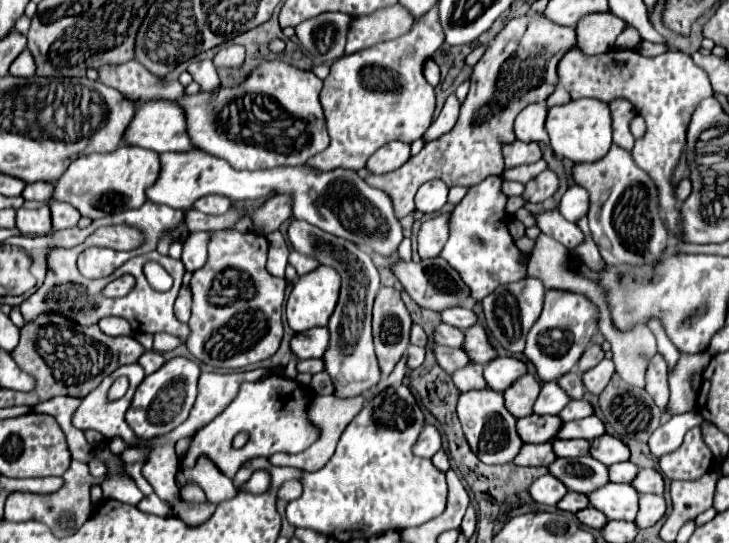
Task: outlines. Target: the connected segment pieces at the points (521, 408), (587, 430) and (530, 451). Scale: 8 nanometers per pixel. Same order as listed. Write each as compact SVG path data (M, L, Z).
M532 374L520 376L510 388L504 390L504 404L506 410L514 418L524 418L532 414L532 402L540 394L540 384Z
M588 416L584 420L572 420L572 422L564 422L556 434L556 438L560 440L570 440L570 438L584 438L584 440L594 440L600 434L604 434L606 428L602 424L602 420L598 416Z
M550 442L524 444L518 452L518 456L514 458L514 464L518 464L518 466L548 466L554 458L556 458L556 454L552 452Z

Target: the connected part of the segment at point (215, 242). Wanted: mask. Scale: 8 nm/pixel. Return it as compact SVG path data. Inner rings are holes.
M220 230L212 234L207 250L206 264L190 280L192 316L186 348L196 360L214 368L242 368L270 358L282 342L286 280L266 272L266 238L254 232Z

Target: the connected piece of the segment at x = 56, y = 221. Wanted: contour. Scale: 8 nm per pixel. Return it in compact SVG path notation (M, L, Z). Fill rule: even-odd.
M54 202L50 206L50 214L52 214L52 230L72 228L80 220L80 214L76 214L74 206L68 206L64 202Z

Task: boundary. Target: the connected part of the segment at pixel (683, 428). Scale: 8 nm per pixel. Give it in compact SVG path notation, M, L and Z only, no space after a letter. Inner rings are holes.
M694 412L694 418L690 414L680 414L680 416L674 416L670 418L666 424L660 426L660 430L656 430L652 434L652 438L648 440L648 446L650 446L650 452L654 456L664 456L664 454L670 454L674 450L680 448L682 444L682 438L684 434L688 432L688 428L692 426L700 426L704 420L698 412Z

